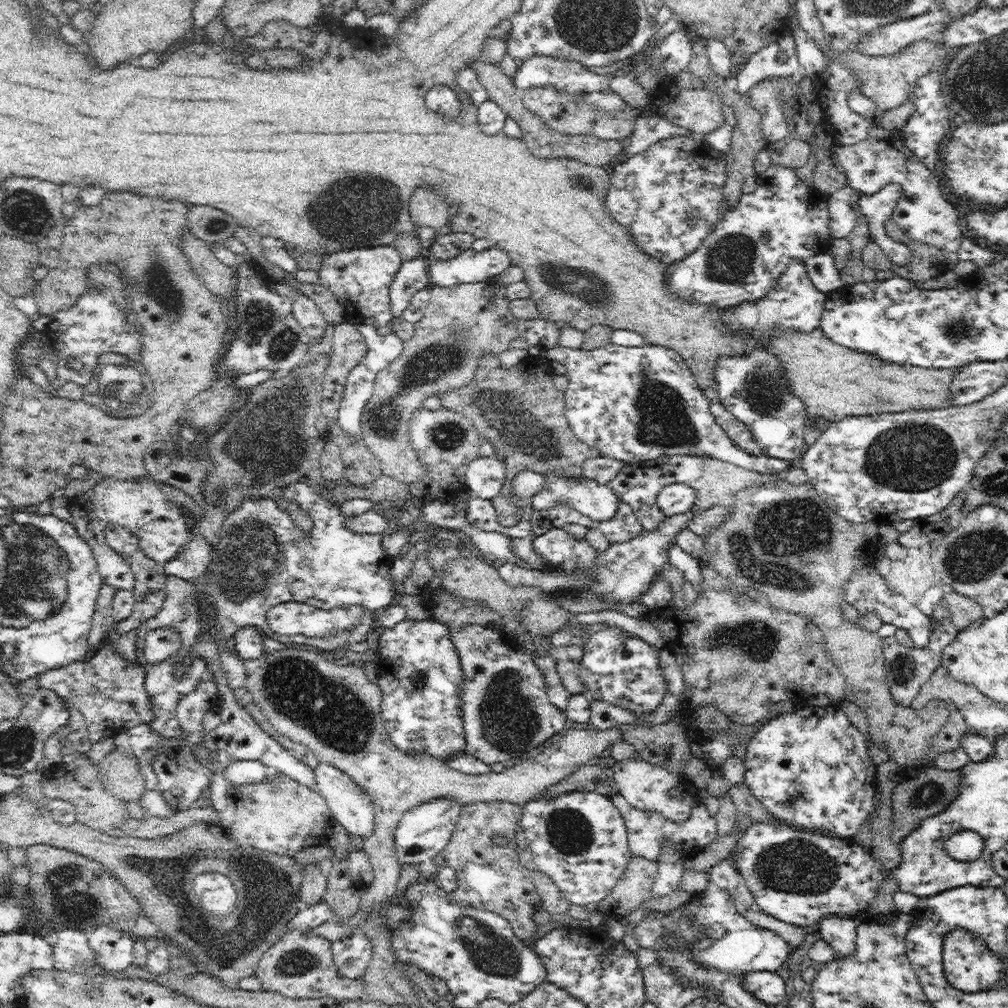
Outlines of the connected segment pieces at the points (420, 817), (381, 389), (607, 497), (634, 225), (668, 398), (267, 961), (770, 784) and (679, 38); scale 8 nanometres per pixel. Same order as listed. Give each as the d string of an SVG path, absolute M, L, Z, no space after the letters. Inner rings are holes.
M434 798L424 804L410 808L402 815L395 830L396 857L401 864L419 866L424 862L436 859L451 839L463 805L449 798Z
M462 283L445 287L429 286L429 300L423 310L423 317L415 324L415 333L403 341L402 352L392 364L383 368L376 376L373 396L366 404L362 414L361 429L363 442L368 451L377 459L381 472L386 476L408 483L425 479L428 469L420 463L416 452L411 448L409 425L412 416L423 408L429 396L441 396L454 389L466 387L474 379L478 368L478 360L484 352L499 355L508 349L511 340L519 336L517 318L510 311L510 302L506 298L504 286L494 284Z
M548 471L544 476L543 488L533 496L531 504L536 513L544 512L548 508L555 508L558 504L567 504L588 516L594 525L606 522L606 520L612 520L616 516L620 500L610 486L584 476L569 479L560 475L560 473L554 473L554 471Z
M701 134L694 135L678 135L675 137L660 139L656 144L649 146L644 152L638 152L638 154L632 155L628 159L621 159L616 162L610 170L611 186L606 194L606 210L614 222L624 225L632 237L634 237L634 243L638 243L638 247L646 254L650 254L650 257L660 260L662 263L672 264L676 260L682 260L688 254L692 254L702 244L702 240L708 236L708 232L718 224L718 218L722 218L722 212L724 212L724 198L723 187L726 183L726 158L728 158L729 151L720 151L712 148L708 142L705 141L705 137Z
M612 342L601 346L600 348L594 348L594 350L585 350L585 349L572 349L567 348L561 345L556 345L551 349L543 349L540 352L540 356L547 359L549 362L558 361L566 367L566 376L569 379L569 386L565 394L565 410L566 410L566 419L568 420L569 426L573 430L573 433L578 438L578 440L586 443L594 451L598 451L599 454L622 461L626 463L633 462L649 462L657 461L661 458L672 457L672 456L710 456L710 458L720 458L724 462L734 462L738 466L750 466L750 470L756 470L756 472L772 472L772 474L777 474L788 468L791 462L786 460L771 458L765 456L763 453L760 455L750 455L746 451L742 450L740 447L736 447L734 442L728 437L726 431L716 423L716 418L712 415L710 411L711 402L704 397L702 394L702 389L698 387L692 372L689 369L689 366L684 362L684 359L671 348L666 348L660 344L648 344L644 343L639 347L624 347Z
M291 929L286 931L279 941L264 952L260 962L258 962L258 968L256 968L256 974L254 975L263 984L261 990L274 991L287 998L324 998L330 996L338 1001L343 1001L344 999L363 999L364 977L355 979L340 978L338 967L336 967L336 963L332 960L331 944L332 942L316 935L314 929L305 929L304 931Z
M809 704L793 713L784 713L777 717L770 719L765 725L756 731L756 734L750 738L748 746L740 752L741 759L744 763L744 780L745 784L751 790L751 793L764 805L768 812L771 812L775 818L780 821L785 821L791 826L799 828L819 828L822 832L825 830L828 835L832 837L849 838L856 836L860 832L860 826L868 820L870 814L874 812L874 792L877 790L876 786L876 772L877 766L874 765L870 753L868 753L868 745L864 735L852 724L849 716L838 706L834 704L821 707L818 705Z
M677 29L666 36L659 44L661 64L668 77L688 70L693 54L693 44L688 38L688 31Z

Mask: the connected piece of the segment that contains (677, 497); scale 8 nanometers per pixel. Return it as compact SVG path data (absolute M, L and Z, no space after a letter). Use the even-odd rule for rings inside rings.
M684 483L664 486L656 498L666 517L688 513L697 504L696 491Z

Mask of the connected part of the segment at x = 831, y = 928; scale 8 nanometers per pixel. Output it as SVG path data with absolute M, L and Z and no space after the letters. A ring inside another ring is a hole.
M829 915L821 919L816 927L837 956L850 956L856 950L857 926L855 918Z

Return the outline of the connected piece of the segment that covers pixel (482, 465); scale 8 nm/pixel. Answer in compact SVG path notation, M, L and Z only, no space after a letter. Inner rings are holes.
M498 456L476 458L468 464L464 474L466 489L474 497L492 500L496 498L506 478L506 465Z

